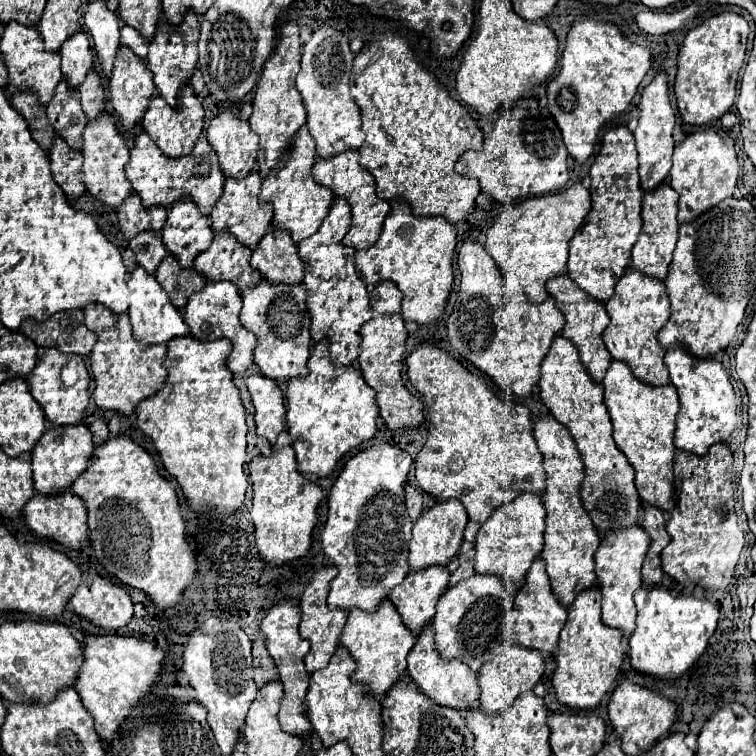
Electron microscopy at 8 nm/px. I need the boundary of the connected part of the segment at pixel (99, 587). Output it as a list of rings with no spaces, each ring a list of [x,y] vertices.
[[[84,571],[82,583],[76,589],[76,593],[74,593],[74,597],[72,597],[70,603],[72,603],[74,611],[82,619],[94,623],[96,627],[108,629],[108,631],[118,631],[124,625],[128,625],[130,619],[132,619],[132,601],[130,601],[130,595],[124,591],[122,585],[100,577],[96,571]]]

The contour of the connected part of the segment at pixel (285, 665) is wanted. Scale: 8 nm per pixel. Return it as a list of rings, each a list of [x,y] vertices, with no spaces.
[[[280,601],[276,603],[264,617],[262,621],[262,633],[266,635],[266,649],[270,657],[274,659],[278,667],[280,681],[284,685],[284,699],[282,699],[282,709],[280,709],[280,725],[288,735],[296,737],[306,737],[314,731],[310,719],[308,719],[308,709],[306,709],[306,693],[308,693],[308,673],[304,669],[304,655],[310,651],[310,643],[304,641],[298,633],[298,623],[300,623],[300,613],[292,601]]]

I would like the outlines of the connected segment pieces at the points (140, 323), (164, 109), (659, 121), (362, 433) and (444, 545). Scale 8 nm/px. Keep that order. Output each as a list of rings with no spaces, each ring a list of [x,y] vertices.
[[[136,267],[134,273],[128,275],[128,289],[130,289],[128,317],[136,341],[144,345],[166,345],[174,337],[190,335],[182,313],[172,309],[172,303],[168,303],[168,297],[164,295],[164,289],[156,283],[154,275],[148,275],[142,267]]]
[[[190,85],[182,87],[178,101],[180,101],[178,109],[172,109],[162,97],[154,97],[152,107],[148,109],[148,113],[142,119],[142,129],[150,135],[150,139],[156,143],[156,147],[172,159],[192,153],[196,141],[202,135],[202,125],[204,125],[204,107],[200,103],[200,99],[194,95]]]
[[[658,73],[654,81],[642,91],[638,109],[640,109],[640,117],[638,117],[638,127],[634,131],[634,141],[638,149],[638,161],[640,161],[640,167],[638,167],[640,187],[644,191],[652,191],[668,179],[672,169],[672,151],[674,151],[672,129],[674,129],[676,115],[668,101],[668,79],[664,73]]]
[[[318,341],[312,347],[308,371],[308,377],[292,379],[286,391],[288,435],[296,453],[298,471],[306,477],[328,477],[346,453],[360,443],[374,439],[378,407],[374,391],[366,385],[354,365],[338,369],[330,361],[328,341]]]
[[[454,499],[436,503],[432,509],[424,511],[424,515],[414,523],[414,529],[412,529],[410,555],[408,555],[410,571],[420,571],[432,565],[448,565],[462,547],[462,541],[464,541],[462,533],[466,523],[468,523],[466,509],[460,501],[454,501]]]

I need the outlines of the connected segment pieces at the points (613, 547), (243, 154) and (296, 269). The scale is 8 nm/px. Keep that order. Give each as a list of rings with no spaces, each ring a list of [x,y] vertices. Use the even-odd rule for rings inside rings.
[[[628,527],[624,531],[610,531],[602,537],[602,543],[596,551],[596,583],[602,593],[602,621],[608,627],[620,629],[624,635],[630,635],[634,631],[634,619],[636,619],[636,607],[634,607],[634,591],[642,585],[642,563],[644,555],[650,547],[646,531],[638,527]]]
[[[224,109],[206,129],[206,139],[212,145],[212,149],[218,155],[220,171],[224,177],[244,177],[254,171],[256,153],[258,153],[258,135],[248,127],[248,121],[242,121],[238,117],[238,109]]]
[[[270,229],[254,249],[250,265],[270,283],[296,285],[302,283],[304,277],[304,263],[300,261],[298,249],[292,245],[292,237],[286,231]]]

